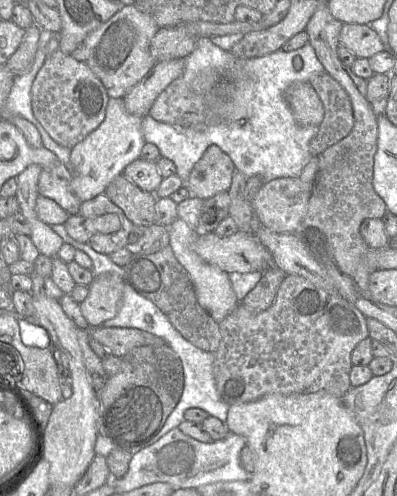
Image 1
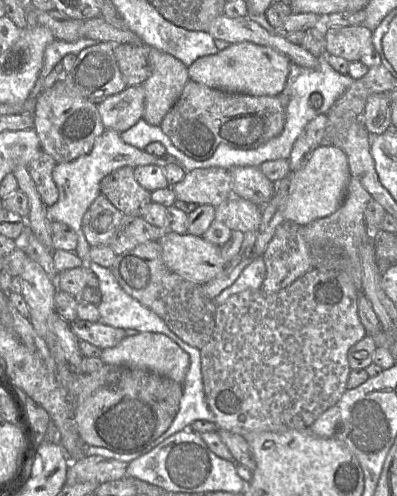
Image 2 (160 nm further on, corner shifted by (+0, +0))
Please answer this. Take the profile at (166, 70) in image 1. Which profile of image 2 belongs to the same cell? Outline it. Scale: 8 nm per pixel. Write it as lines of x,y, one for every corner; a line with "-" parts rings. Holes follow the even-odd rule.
142,85
129,86
97,104
105,129
118,133
134,126
144,114
145,89

